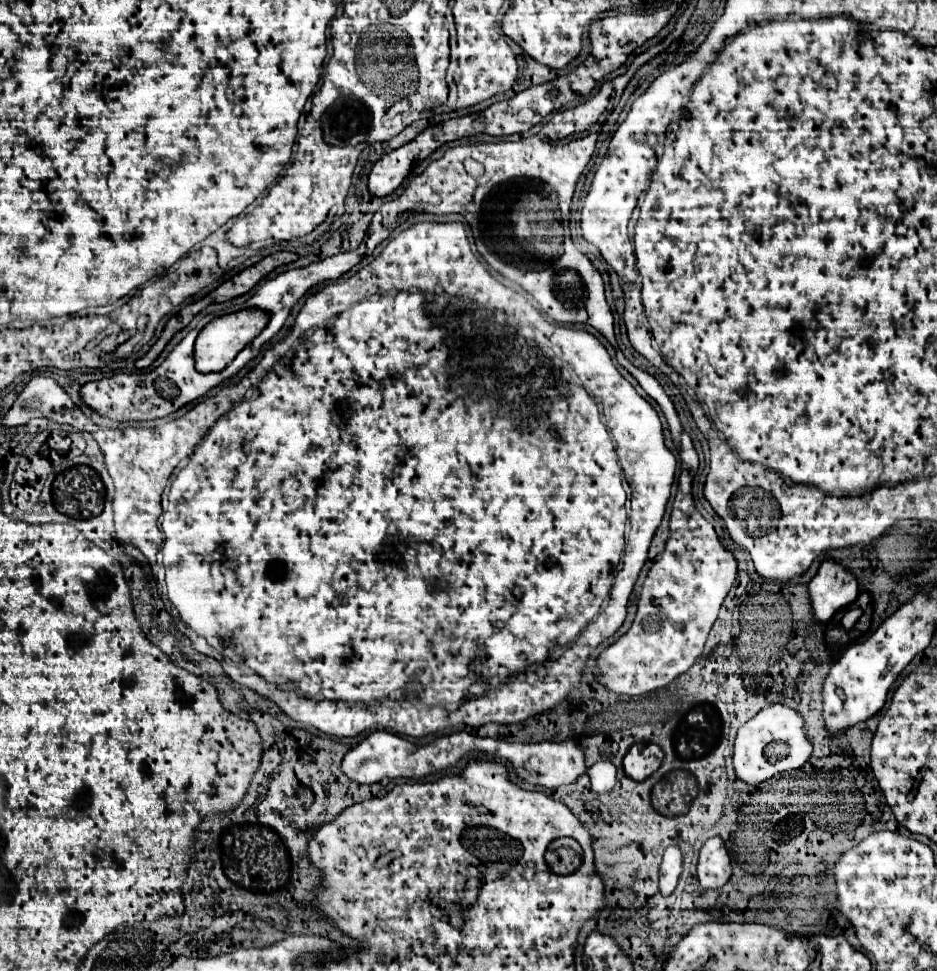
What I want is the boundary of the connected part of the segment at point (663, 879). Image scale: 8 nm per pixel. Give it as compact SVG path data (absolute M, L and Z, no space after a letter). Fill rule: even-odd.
M670 846L664 852L662 864L660 864L660 892L662 896L670 896L678 884L682 872L682 854L678 846Z

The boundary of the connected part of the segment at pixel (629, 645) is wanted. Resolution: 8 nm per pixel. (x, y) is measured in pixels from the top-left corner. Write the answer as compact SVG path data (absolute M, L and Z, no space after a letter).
M618 352L618 362L636 378L644 392L658 402L668 420L672 440L680 440L678 454L682 462L680 484L670 514L670 538L666 542L662 558L652 564L644 580L632 628L620 640L608 646L598 658L596 672L606 688L618 694L641 696L666 688L674 678L684 674L702 654L718 610L736 580L736 560L728 550L722 548L714 526L694 506L690 488L692 478L698 470L698 454L690 436L680 426L672 400L650 374L630 364L622 356L622 352Z

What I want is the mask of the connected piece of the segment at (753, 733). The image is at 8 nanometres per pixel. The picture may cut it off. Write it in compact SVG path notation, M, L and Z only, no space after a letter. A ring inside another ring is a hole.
M768 706L738 730L734 740L734 772L746 784L760 784L780 772L804 766L810 754L812 744L804 738L800 716L786 706Z

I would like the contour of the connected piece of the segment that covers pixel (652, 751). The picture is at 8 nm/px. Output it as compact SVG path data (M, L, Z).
M650 742L634 744L628 750L628 754L624 756L624 772L628 778L640 782L658 770L662 758L664 758L664 754L662 754L660 746L650 744Z

